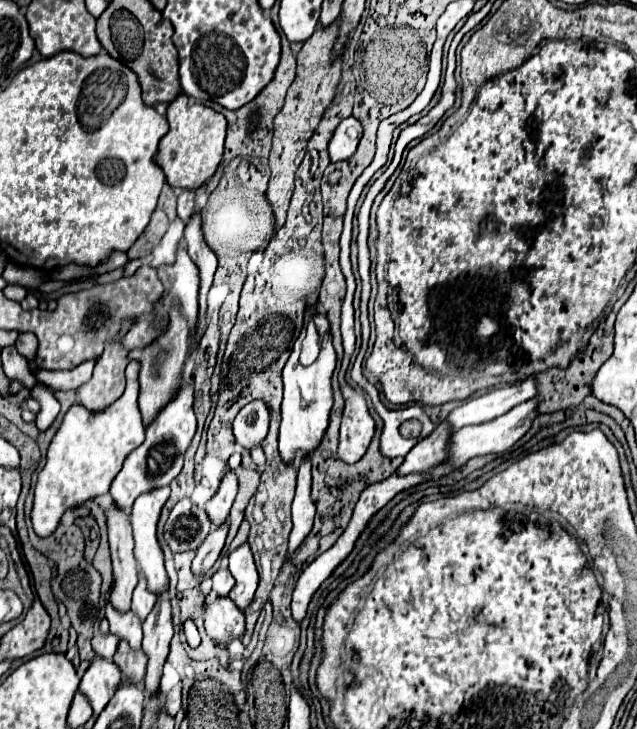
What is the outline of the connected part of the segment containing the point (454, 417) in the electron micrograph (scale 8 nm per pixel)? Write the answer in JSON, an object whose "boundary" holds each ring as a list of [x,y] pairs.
{"boundary":[[[528,376],[524,382],[516,382],[506,388],[494,388],[478,398],[472,398],[450,412],[448,420],[452,424],[452,430],[460,430],[468,424],[482,424],[502,416],[516,404],[534,398],[538,392],[536,388],[536,376]]]}

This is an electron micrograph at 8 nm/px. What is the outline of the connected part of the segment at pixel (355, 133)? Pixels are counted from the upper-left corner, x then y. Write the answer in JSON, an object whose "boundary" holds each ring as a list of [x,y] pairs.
{"boundary":[[[346,118],[340,122],[340,126],[336,128],[330,144],[328,144],[328,150],[330,150],[330,160],[332,162],[342,162],[342,160],[348,160],[354,152],[356,152],[356,146],[362,138],[362,126],[356,118]]]}

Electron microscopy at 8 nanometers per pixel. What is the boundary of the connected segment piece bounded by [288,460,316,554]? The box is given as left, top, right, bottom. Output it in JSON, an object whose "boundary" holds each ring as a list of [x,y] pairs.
{"boundary":[[[302,460],[300,468],[298,468],[298,484],[296,484],[296,498],[292,502],[292,534],[290,534],[290,552],[292,554],[302,540],[308,536],[308,532],[312,530],[312,522],[314,522],[314,504],[310,498],[310,460]]]}

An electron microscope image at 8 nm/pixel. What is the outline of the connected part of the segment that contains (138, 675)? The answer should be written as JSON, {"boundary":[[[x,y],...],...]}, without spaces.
{"boundary":[[[120,640],[118,650],[114,654],[114,662],[122,670],[122,674],[128,676],[128,680],[134,680],[134,682],[144,680],[148,658],[144,656],[142,648],[134,650],[134,648],[130,648],[130,644],[126,644],[126,640]]]}

